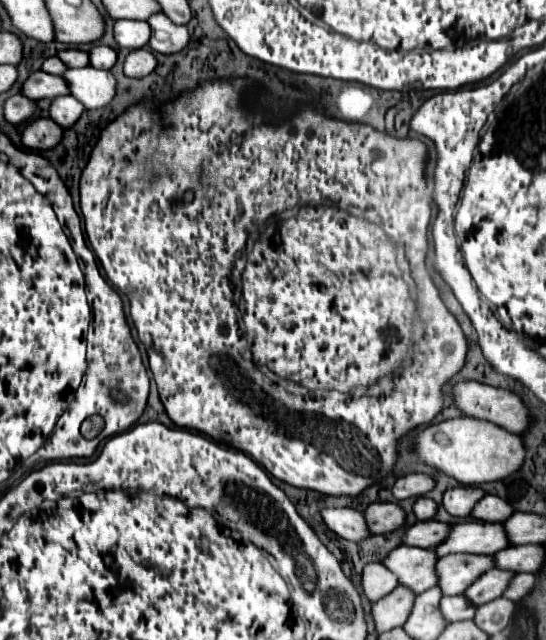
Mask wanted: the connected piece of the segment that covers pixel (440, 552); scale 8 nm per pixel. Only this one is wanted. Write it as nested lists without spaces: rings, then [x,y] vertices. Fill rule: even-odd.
[[[454,523],[448,537],[432,547],[438,559],[452,553],[472,553],[472,555],[494,555],[496,551],[508,547],[500,523]]]

